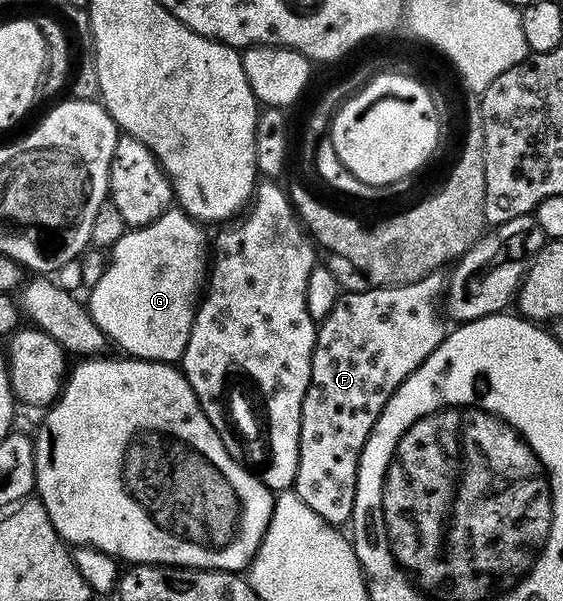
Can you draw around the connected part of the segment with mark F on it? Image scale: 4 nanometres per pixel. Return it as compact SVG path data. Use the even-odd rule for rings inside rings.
M438 270L419 282L397 284L393 288L371 286L362 292L342 292L335 306L331 306L331 314L317 324L317 341L311 354L311 378L301 407L299 466L292 491L304 504L311 506L323 522L345 526L352 521L361 451L379 414L383 414L397 387L440 346L447 335L446 321L439 311L446 287L446 273Z

